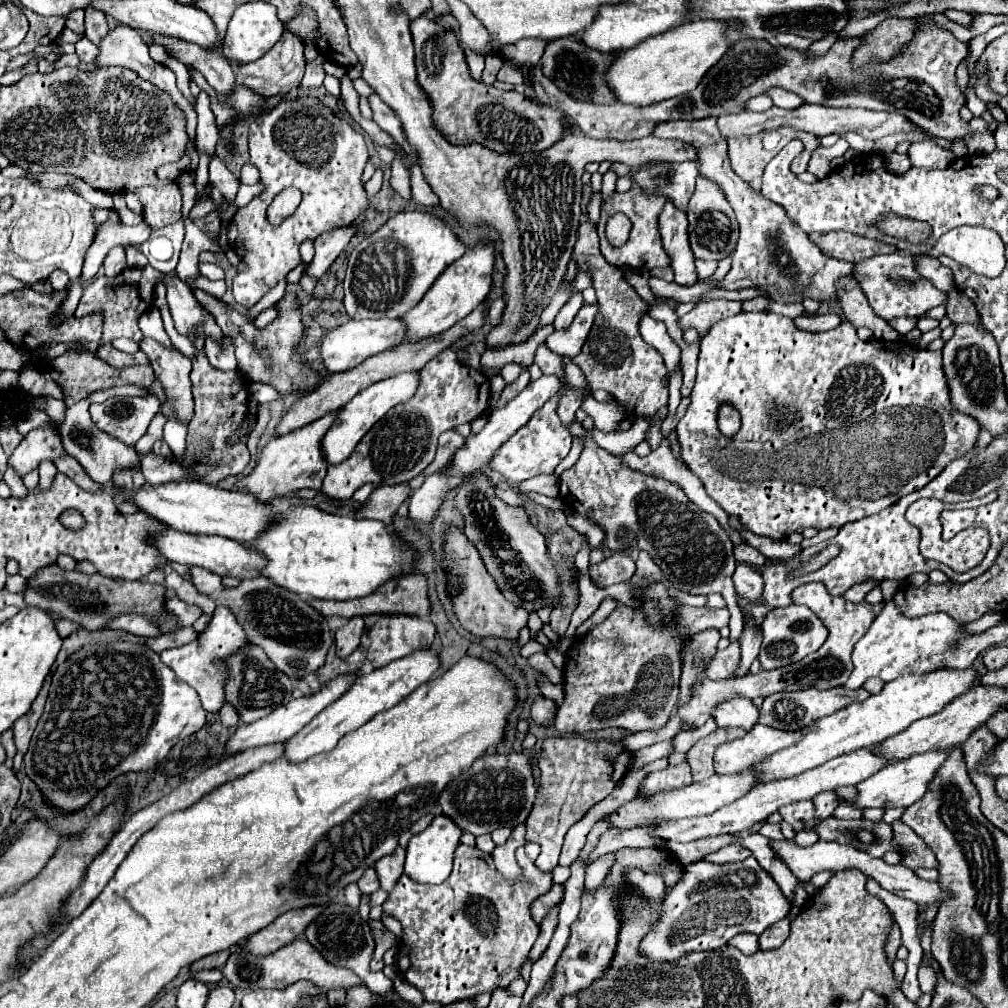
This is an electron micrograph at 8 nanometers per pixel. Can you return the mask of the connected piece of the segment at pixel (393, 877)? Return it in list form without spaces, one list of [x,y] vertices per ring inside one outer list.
[[[398,845],[392,855],[378,859],[374,867],[376,867],[378,879],[380,879],[380,887],[384,891],[390,891],[398,883],[402,871],[404,871],[404,847]]]

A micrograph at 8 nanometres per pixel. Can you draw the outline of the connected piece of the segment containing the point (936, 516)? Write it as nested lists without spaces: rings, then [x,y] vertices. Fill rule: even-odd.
[[[993,491],[983,498],[972,499],[966,502],[942,503],[942,501],[938,501],[938,499],[920,499],[920,501],[916,501],[914,505],[910,505],[910,509],[906,511],[906,519],[908,519],[910,523],[914,523],[914,525],[920,529],[920,553],[922,553],[926,559],[944,563],[944,565],[948,565],[950,569],[954,569],[954,571],[958,571],[958,573],[964,573],[964,571],[968,571],[968,569],[980,565],[980,561],[984,559],[984,555],[986,555],[988,547],[990,547],[990,539],[988,539],[986,529],[964,529],[962,533],[956,533],[950,541],[944,541],[944,539],[942,539],[940,513],[946,510],[976,508],[987,505],[995,501],[997,497],[996,491]]]

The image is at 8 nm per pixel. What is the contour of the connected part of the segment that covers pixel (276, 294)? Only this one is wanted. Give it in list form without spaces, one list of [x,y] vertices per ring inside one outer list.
[[[282,279],[262,301],[258,301],[254,307],[250,307],[248,309],[248,315],[250,315],[250,319],[254,319],[256,315],[260,315],[264,309],[268,309],[268,307],[274,307],[280,299],[282,299],[282,295],[284,295],[284,291],[286,291],[286,285],[288,285],[288,281],[286,279]]]

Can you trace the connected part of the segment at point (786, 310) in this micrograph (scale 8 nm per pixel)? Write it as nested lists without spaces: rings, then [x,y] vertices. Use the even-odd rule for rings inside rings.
[[[770,301],[770,303],[768,303],[768,309],[770,309],[772,313],[778,313],[778,315],[786,315],[786,317],[790,317],[790,319],[806,315],[806,309],[804,309],[804,305],[802,305],[802,303],[784,303],[784,301]]]

